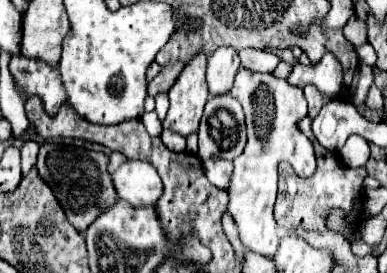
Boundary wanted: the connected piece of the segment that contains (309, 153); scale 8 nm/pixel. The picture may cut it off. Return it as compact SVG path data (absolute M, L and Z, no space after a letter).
M244 67L236 73L230 95L244 107L248 143L242 155L234 159L234 173L226 189L230 197L228 213L238 225L244 247L248 251L272 257L280 243L272 213L278 185L278 163L288 161L292 165L300 165L300 177L310 177L316 171L314 145L298 129L298 121L306 117L306 99L302 89L292 87L286 79L280 79L274 73L256 73Z

